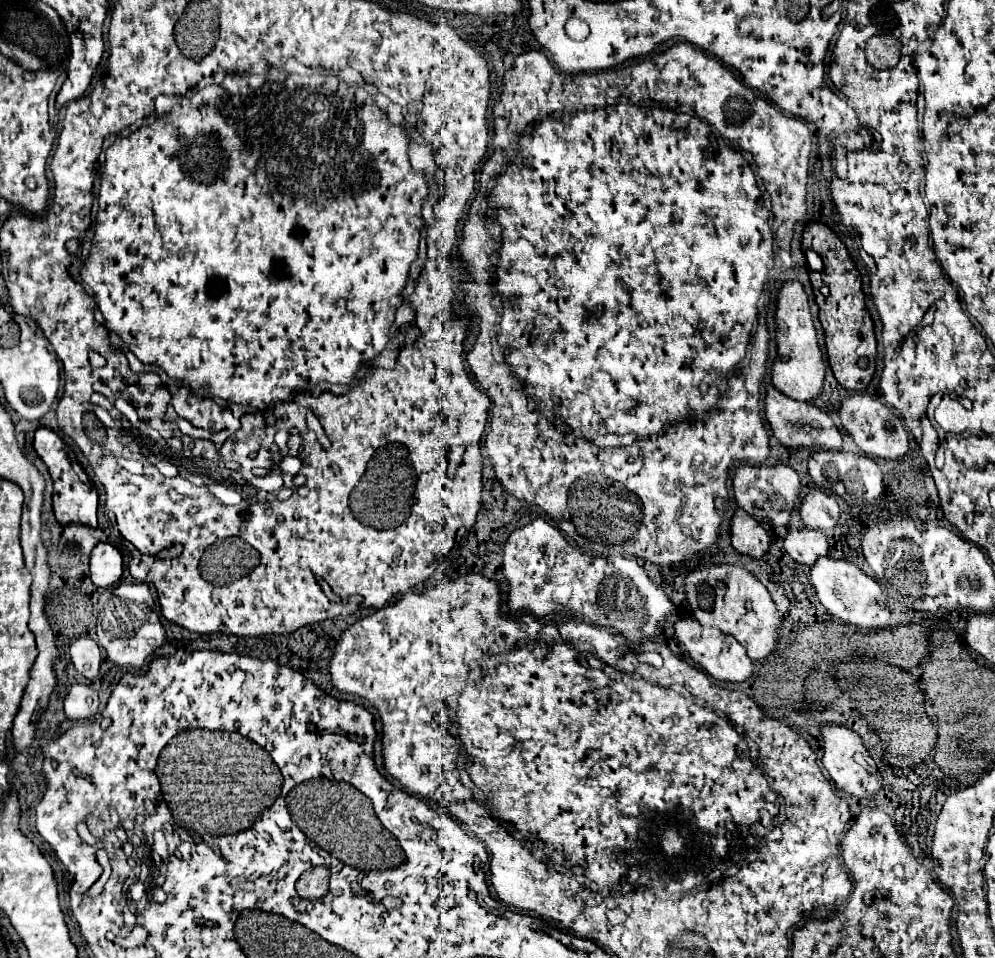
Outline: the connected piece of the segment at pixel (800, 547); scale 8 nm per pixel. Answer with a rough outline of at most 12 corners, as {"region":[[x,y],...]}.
{"region":[[788,529],[784,551],[802,565],[828,555],[818,529]]}

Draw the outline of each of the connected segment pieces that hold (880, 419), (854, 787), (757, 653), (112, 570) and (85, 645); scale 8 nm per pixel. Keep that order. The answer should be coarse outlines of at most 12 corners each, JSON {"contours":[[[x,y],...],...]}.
{"contours":[[[850,393],[838,417],[858,449],[898,459],[902,419],[878,397]],[[822,725],[822,765],[838,789],[862,799],[882,779],[862,739],[844,725]],[[736,565],[686,573],[700,625],[718,627],[750,659],[776,649],[782,617],[768,589]],[[110,543],[90,555],[90,579],[98,587],[120,581],[122,555]],[[90,637],[70,643],[74,669],[86,679],[98,677],[102,657]]]}

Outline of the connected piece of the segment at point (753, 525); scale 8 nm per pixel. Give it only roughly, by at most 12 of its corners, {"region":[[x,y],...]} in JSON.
{"region":[[744,509],[730,523],[738,553],[762,557],[772,539]]}

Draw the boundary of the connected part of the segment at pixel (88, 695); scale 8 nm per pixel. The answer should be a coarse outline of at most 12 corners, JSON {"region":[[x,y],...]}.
{"region":[[84,683],[70,685],[64,697],[68,719],[90,719],[98,693]]}

